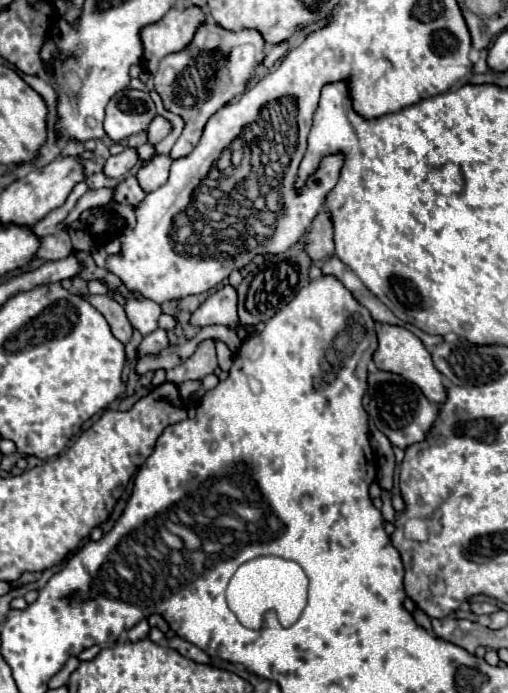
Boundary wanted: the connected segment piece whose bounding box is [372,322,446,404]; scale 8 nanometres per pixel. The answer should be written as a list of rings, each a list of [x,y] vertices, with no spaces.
[[[376,324],[376,336],[378,336],[378,348],[372,356],[374,364],[380,370],[388,370],[388,372],[398,372],[400,376],[406,376],[406,380],[418,384],[418,388],[422,388],[424,396],[432,402],[442,402],[446,400],[446,390],[444,390],[444,378],[442,374],[434,368],[432,358],[428,354],[428,350],[424,348],[424,344],[406,328],[402,326],[394,326],[394,324]]]

